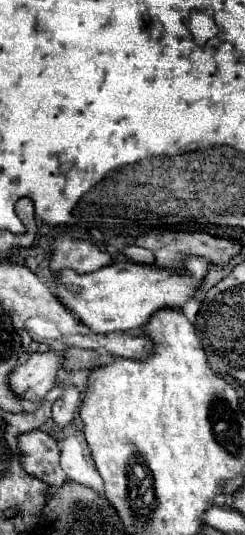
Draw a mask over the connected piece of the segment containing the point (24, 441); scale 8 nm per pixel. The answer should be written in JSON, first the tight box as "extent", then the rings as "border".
{"extent":[18,430,70,488],"border":[[[32,430],[18,436],[18,446],[22,452],[22,466],[30,476],[60,488],[70,478],[60,468],[60,448],[58,442],[44,430]]]}

